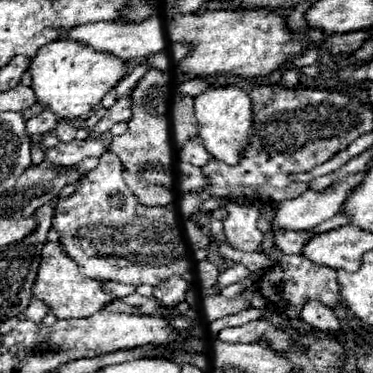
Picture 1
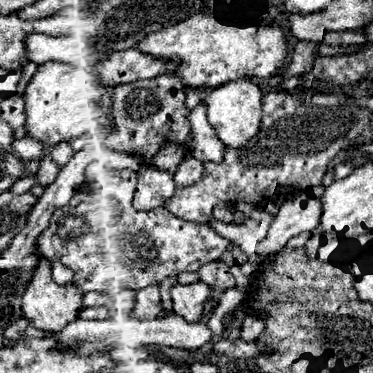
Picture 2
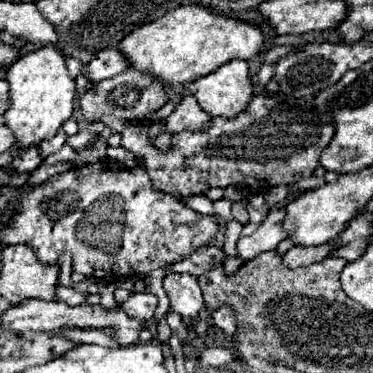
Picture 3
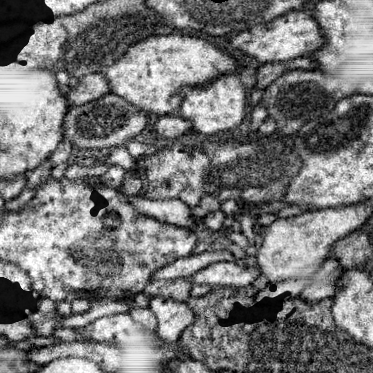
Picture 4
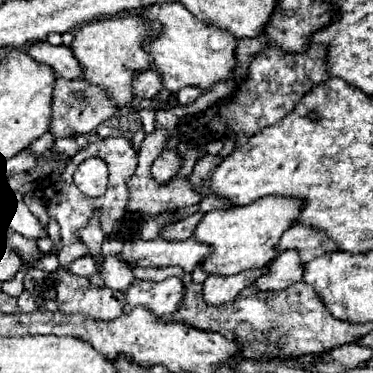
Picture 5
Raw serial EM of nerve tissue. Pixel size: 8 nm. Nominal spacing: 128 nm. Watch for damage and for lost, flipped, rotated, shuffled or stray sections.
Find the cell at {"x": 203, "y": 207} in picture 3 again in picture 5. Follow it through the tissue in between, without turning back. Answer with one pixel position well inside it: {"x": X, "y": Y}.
{"x": 62, "y": 146}

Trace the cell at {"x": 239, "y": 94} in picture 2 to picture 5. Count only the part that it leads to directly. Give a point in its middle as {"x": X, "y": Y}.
{"x": 187, "y": 52}

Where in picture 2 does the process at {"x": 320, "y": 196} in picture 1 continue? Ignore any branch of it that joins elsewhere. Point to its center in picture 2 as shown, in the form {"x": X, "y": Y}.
{"x": 299, "y": 214}

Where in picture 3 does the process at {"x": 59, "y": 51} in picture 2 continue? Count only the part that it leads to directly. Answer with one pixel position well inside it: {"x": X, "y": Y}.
{"x": 17, "y": 19}

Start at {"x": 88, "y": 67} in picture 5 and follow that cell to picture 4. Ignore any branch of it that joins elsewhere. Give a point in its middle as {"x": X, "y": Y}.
{"x": 150, "y": 76}

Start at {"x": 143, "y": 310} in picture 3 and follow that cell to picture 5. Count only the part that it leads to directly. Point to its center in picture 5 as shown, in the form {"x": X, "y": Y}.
{"x": 75, "y": 295}

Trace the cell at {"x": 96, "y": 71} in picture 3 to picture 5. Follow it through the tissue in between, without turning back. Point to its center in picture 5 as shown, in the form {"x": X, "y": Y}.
{"x": 61, "y": 59}

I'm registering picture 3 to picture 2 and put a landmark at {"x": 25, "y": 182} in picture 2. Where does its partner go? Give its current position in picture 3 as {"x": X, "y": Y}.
{"x": 22, "y": 162}

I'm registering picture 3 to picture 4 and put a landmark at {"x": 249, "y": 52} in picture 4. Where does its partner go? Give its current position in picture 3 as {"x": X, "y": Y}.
{"x": 244, "y": 28}

